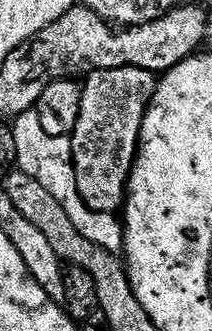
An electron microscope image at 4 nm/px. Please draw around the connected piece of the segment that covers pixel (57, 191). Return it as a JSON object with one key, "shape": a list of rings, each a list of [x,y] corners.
{"shape":[[[40,134],[38,138],[39,140],[35,143],[35,151],[20,150],[18,170],[29,173],[33,181],[41,181],[41,186],[57,200],[57,205],[65,209],[69,221],[77,225],[77,233],[81,233],[81,237],[93,241],[93,245],[101,245],[101,249],[106,251],[122,252],[123,223],[115,220],[116,216],[112,212],[94,211],[85,205],[85,201],[81,201],[81,192],[77,189],[77,173],[73,165],[70,138],[66,135],[52,137],[52,135],[45,134]]]}

